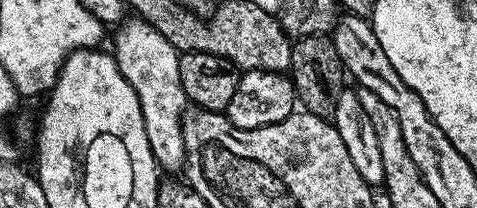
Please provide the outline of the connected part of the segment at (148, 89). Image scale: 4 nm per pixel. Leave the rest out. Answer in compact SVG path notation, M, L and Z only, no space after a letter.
M141 18L132 20L117 29L118 49L113 49L112 55L120 74L128 78L132 90L136 90L136 98L140 98L144 130L148 130L148 146L152 146L154 161L163 173L178 174L186 166L182 113L188 107L184 86L180 86L180 53L151 24Z

